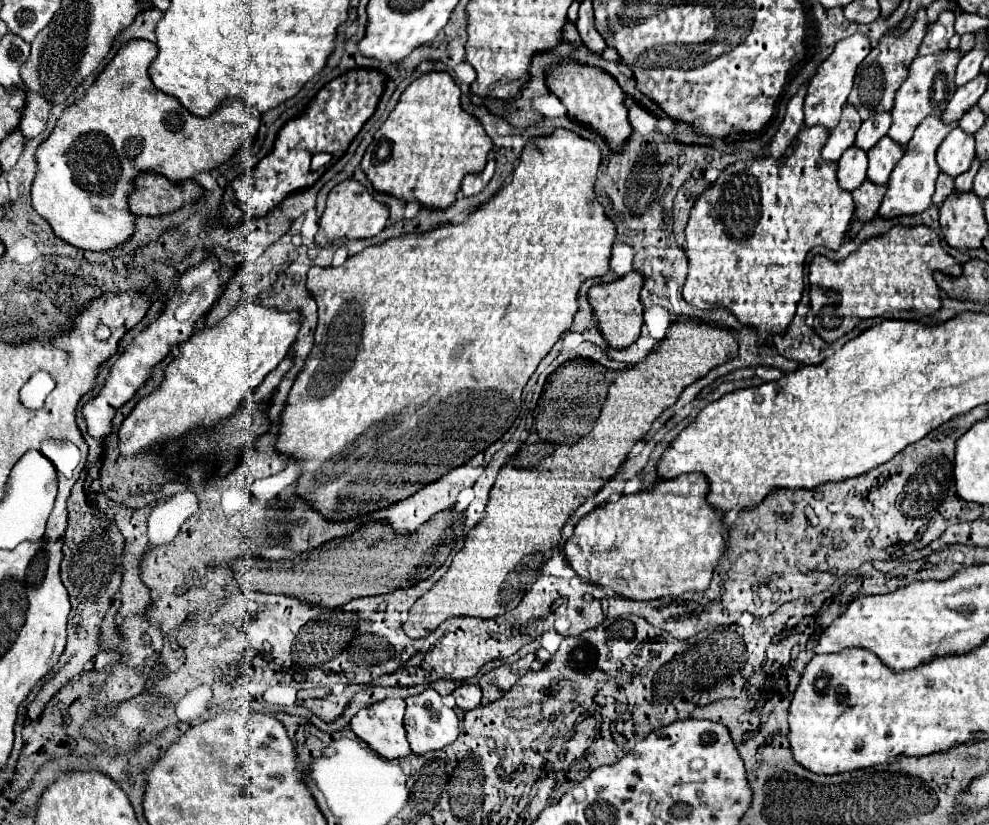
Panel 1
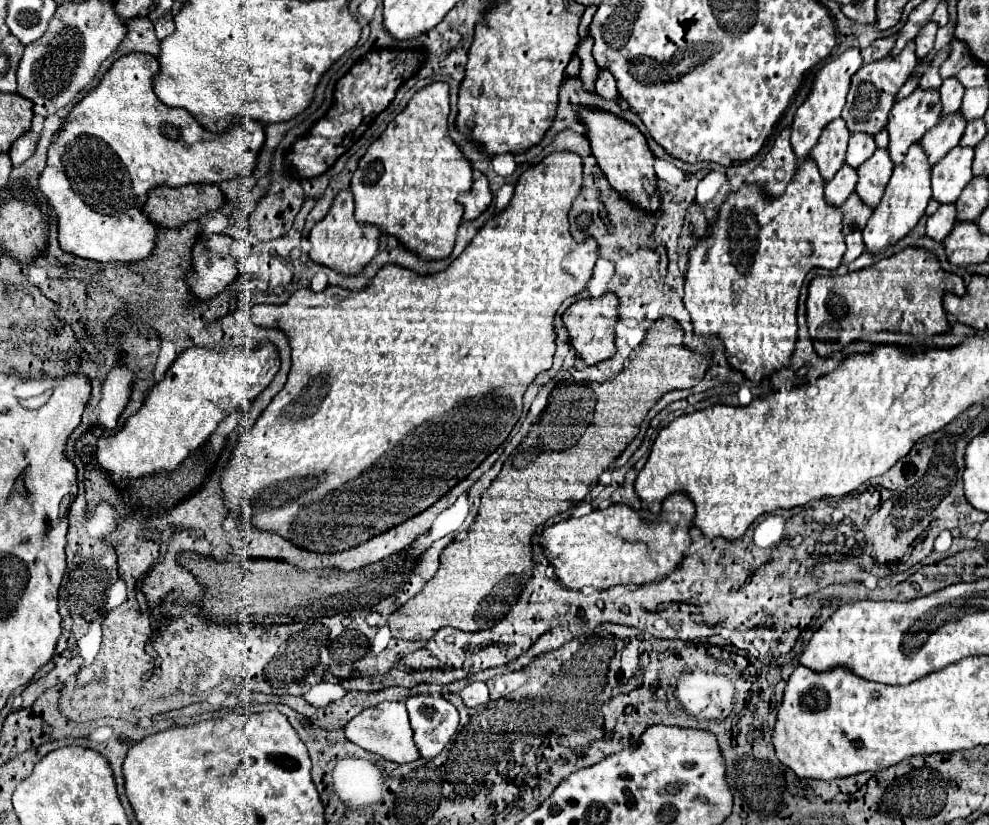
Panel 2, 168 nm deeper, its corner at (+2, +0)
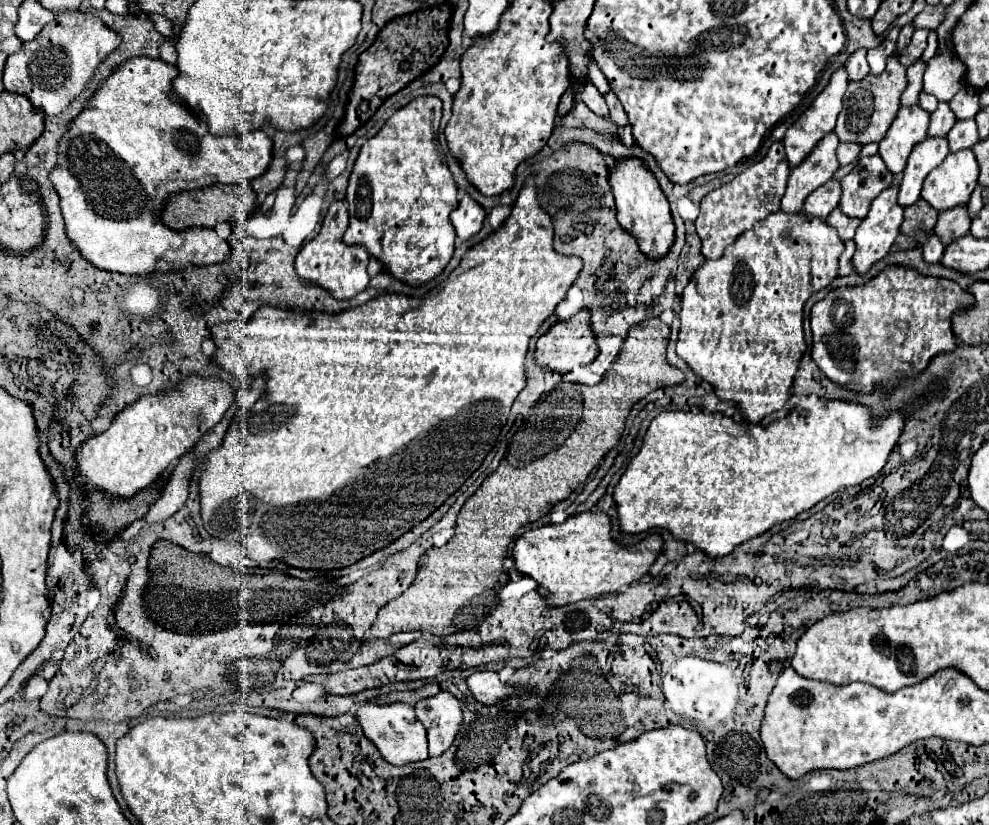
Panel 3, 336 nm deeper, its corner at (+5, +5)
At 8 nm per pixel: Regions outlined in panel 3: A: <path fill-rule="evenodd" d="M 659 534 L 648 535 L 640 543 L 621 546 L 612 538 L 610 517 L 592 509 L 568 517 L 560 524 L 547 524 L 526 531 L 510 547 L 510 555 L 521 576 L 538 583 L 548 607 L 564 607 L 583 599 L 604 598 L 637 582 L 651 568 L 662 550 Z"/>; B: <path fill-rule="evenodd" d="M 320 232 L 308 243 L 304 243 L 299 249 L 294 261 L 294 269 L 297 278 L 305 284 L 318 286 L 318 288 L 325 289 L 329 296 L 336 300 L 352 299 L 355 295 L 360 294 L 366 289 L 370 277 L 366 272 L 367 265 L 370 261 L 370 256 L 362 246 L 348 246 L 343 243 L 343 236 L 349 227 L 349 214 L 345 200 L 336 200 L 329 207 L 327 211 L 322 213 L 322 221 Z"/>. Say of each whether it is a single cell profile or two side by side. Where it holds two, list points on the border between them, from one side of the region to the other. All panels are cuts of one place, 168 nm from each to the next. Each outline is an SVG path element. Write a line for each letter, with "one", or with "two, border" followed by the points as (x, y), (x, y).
A: one
B: one

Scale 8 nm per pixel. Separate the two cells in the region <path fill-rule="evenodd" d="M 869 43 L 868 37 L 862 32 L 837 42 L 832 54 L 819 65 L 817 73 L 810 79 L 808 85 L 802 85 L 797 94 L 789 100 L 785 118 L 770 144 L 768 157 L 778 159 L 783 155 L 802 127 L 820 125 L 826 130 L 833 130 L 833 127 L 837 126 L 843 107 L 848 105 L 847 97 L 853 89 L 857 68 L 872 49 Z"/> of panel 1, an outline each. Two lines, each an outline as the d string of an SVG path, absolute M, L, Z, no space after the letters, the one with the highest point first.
M857 32L837 42L832 54L819 65L817 73L806 85L807 95L803 103L804 127L820 125L826 130L833 130L833 127L837 126L843 107L848 105L847 97L853 89L857 68L872 49L869 43L864 33Z
M802 85L796 93L789 100L785 118L781 122L781 125L779 125L777 133L770 144L768 156L770 158L778 159L783 155L787 147L793 142L795 136L804 127L803 103L805 95L807 95L806 85Z

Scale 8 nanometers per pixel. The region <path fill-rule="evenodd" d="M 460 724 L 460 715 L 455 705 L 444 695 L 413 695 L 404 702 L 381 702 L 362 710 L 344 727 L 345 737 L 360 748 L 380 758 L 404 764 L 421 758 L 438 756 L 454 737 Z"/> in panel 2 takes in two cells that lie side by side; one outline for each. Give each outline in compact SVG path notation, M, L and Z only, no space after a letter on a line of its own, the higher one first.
M440 694L409 696L404 705L420 757L438 756L458 730L460 715L455 705Z
M386 701L379 703L378 706L362 710L360 714L355 715L350 722L347 722L344 733L349 741L357 744L360 748L396 764L409 763L420 758L414 744L410 719L404 702Z

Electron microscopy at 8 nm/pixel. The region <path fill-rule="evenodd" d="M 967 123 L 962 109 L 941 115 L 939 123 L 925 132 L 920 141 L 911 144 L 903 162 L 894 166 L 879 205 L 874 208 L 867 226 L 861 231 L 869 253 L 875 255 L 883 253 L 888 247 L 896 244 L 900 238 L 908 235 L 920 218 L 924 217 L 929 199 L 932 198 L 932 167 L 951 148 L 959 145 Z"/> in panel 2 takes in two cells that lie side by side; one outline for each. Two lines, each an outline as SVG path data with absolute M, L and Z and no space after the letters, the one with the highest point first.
M959 109L957 112L941 115L939 123L925 132L920 144L926 150L931 167L951 148L959 145L967 123L962 109Z
M920 141L911 144L903 162L894 166L879 205L874 208L867 226L861 231L869 253L875 255L883 253L888 247L896 244L900 238L908 235L920 218L924 217L929 199L932 198L931 172L931 163Z

